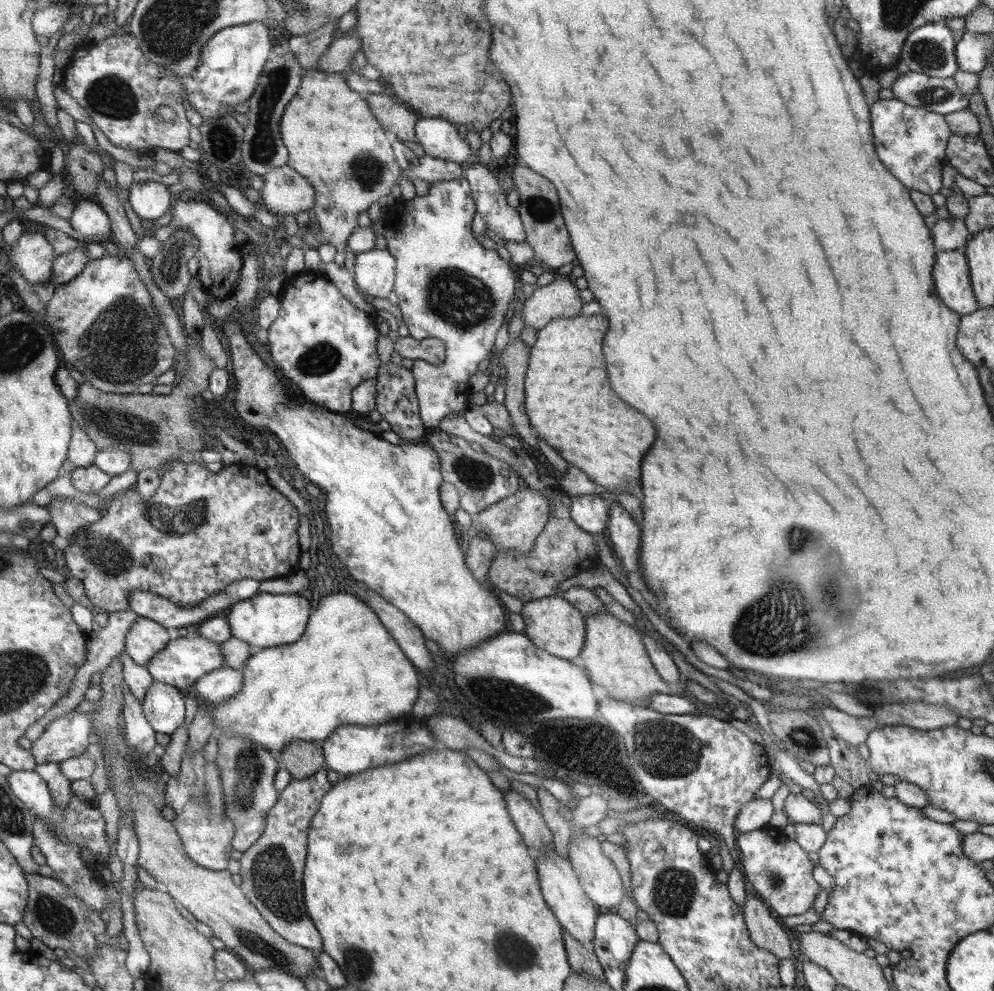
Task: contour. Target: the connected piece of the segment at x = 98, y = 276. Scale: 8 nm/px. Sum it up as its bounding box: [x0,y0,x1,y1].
[43,253,177,395]

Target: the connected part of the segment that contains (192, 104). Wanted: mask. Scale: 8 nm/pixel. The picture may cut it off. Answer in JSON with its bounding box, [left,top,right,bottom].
[175,22,272,120]

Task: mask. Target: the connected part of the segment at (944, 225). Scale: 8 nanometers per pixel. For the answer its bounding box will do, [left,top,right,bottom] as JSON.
[930,218,971,250]

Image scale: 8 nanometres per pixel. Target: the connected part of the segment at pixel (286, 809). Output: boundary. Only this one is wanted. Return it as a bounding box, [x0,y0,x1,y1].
[238,766,332,950]

